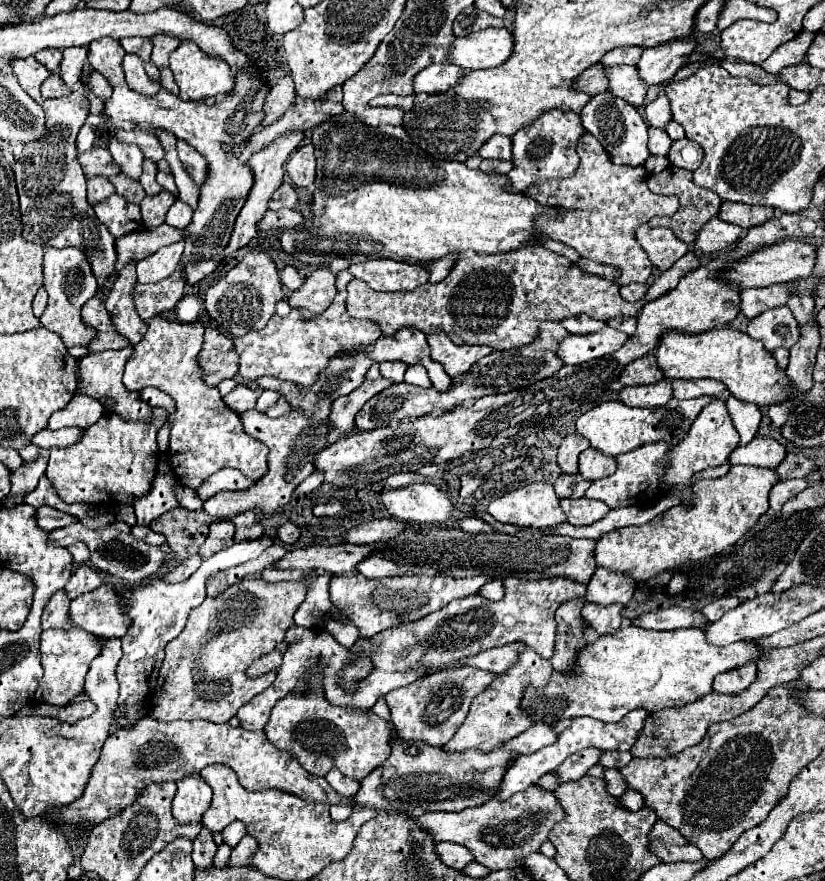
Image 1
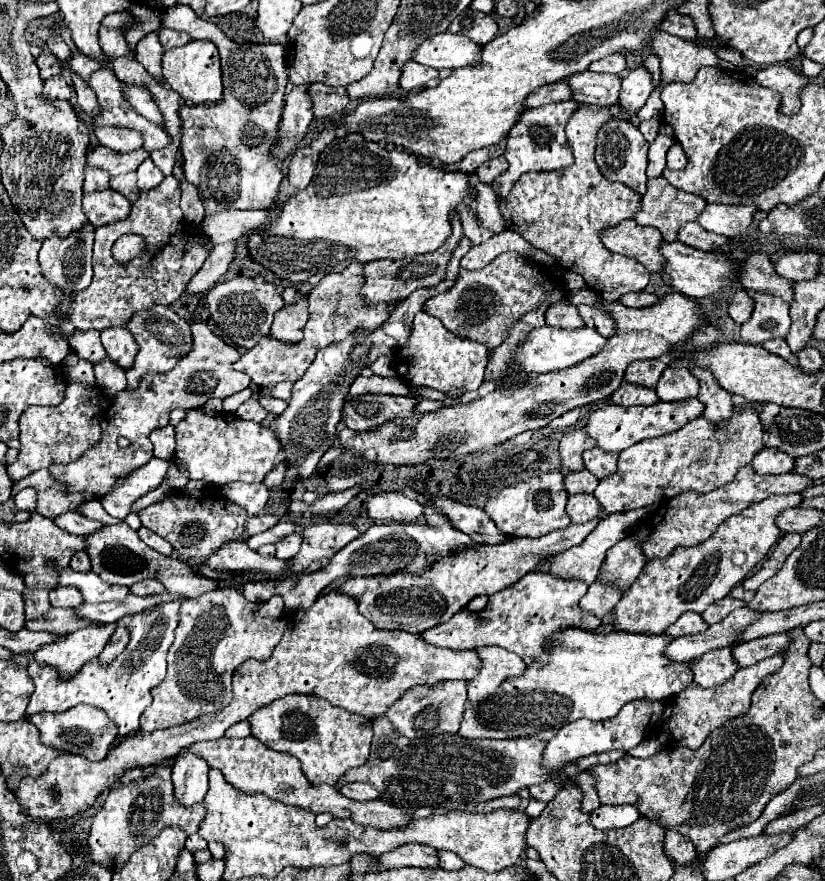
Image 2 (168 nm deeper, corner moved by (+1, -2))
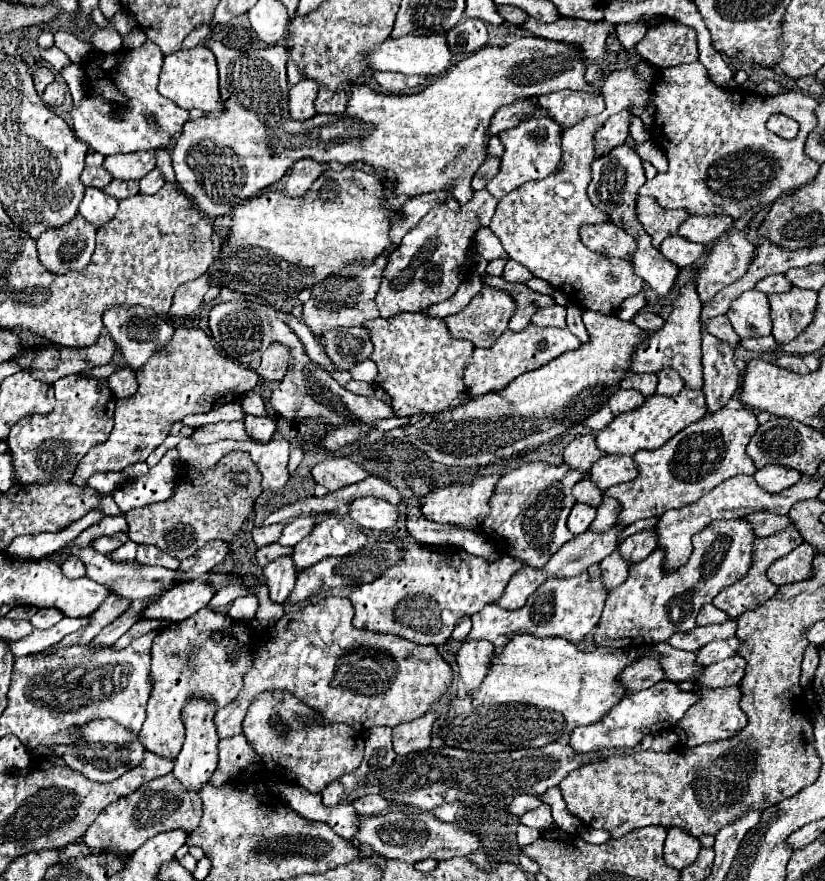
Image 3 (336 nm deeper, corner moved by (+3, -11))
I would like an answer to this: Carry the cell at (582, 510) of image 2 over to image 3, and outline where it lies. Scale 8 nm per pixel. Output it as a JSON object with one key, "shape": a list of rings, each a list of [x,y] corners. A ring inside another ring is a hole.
{"shape":[[[574,504],[570,516],[568,516],[568,528],[572,534],[582,534],[588,530],[590,522],[594,520],[596,516],[596,508],[594,506],[588,506],[588,504]]]}

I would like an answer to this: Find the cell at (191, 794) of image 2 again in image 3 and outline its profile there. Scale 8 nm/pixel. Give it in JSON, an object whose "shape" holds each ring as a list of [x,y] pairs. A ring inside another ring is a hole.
{"shape":[[[192,700],[190,704],[186,704],[186,710],[182,712],[182,720],[186,724],[186,740],[180,754],[176,756],[176,766],[172,772],[176,780],[190,792],[198,792],[202,784],[210,780],[210,776],[218,766],[218,736],[212,724],[214,714],[216,714],[214,706],[206,704],[204,700]]]}

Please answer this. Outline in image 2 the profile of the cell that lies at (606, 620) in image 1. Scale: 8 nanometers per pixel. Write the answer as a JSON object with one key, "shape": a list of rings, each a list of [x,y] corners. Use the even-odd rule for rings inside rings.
{"shape":[[[596,579],[590,587],[588,593],[580,599],[580,607],[588,613],[594,613],[596,617],[610,615],[612,607],[620,601],[620,589],[604,585],[600,579]]]}

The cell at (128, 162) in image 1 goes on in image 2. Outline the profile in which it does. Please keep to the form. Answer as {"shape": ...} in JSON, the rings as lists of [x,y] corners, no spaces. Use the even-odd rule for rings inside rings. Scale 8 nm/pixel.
{"shape":[[[94,127],[92,131],[98,137],[100,145],[118,153],[136,151],[142,145],[142,135],[128,127]]]}

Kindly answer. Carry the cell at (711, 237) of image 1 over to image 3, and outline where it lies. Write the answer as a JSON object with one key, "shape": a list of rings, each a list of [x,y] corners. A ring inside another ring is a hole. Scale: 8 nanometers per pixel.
{"shape":[[[670,236],[660,244],[660,252],[664,254],[666,260],[678,264],[680,268],[692,266],[696,262],[702,260],[702,256],[706,254],[706,246],[698,244],[698,242],[690,242],[682,236]]]}

